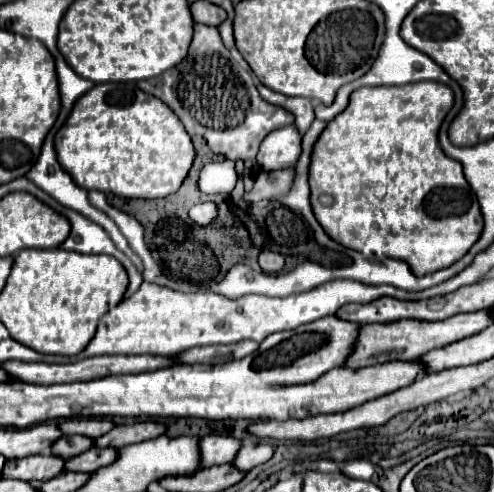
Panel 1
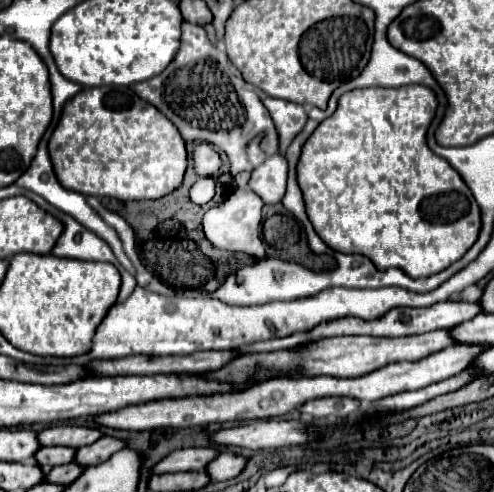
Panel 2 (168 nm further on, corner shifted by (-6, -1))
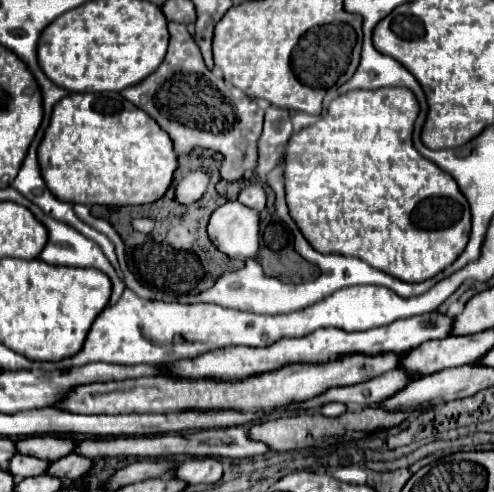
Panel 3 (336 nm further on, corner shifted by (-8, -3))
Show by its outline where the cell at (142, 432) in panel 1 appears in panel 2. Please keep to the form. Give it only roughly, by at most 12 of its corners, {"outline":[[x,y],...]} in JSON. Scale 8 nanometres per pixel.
{"outline":[[102,436],[78,448],[74,462],[82,468],[102,464],[126,444]]}

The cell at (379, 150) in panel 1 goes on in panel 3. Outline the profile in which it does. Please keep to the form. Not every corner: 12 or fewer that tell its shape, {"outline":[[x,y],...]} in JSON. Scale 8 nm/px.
{"outline":[[412,90],[288,112],[286,200],[318,252],[424,282],[470,206],[414,148]]}

